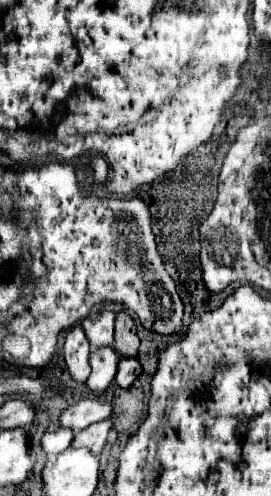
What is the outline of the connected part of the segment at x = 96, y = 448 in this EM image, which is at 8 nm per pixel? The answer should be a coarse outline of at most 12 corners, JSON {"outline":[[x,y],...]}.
{"outline":[[111,419],[89,425],[75,435],[73,447],[101,453],[107,445]]}

